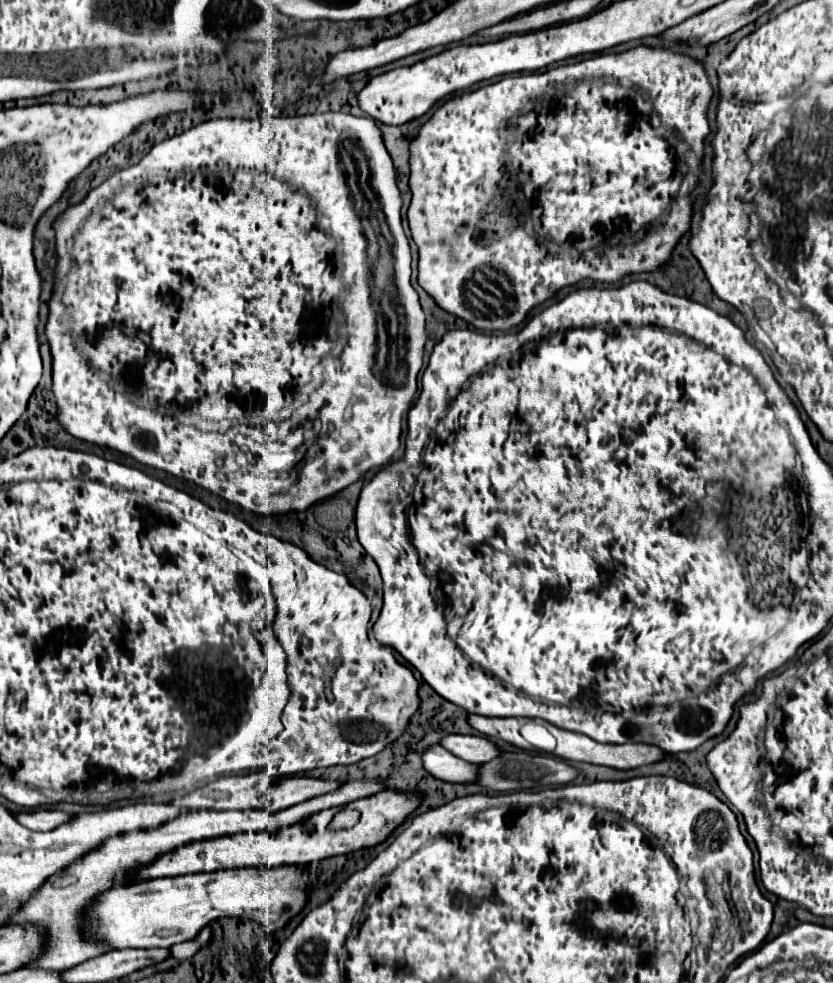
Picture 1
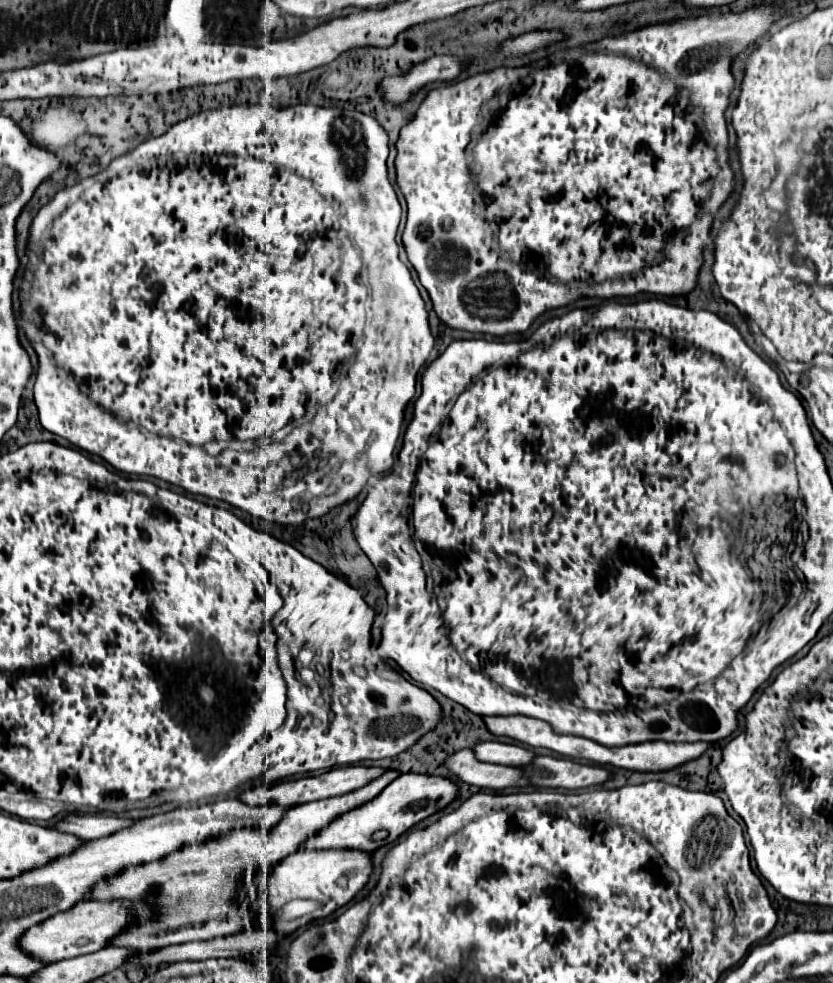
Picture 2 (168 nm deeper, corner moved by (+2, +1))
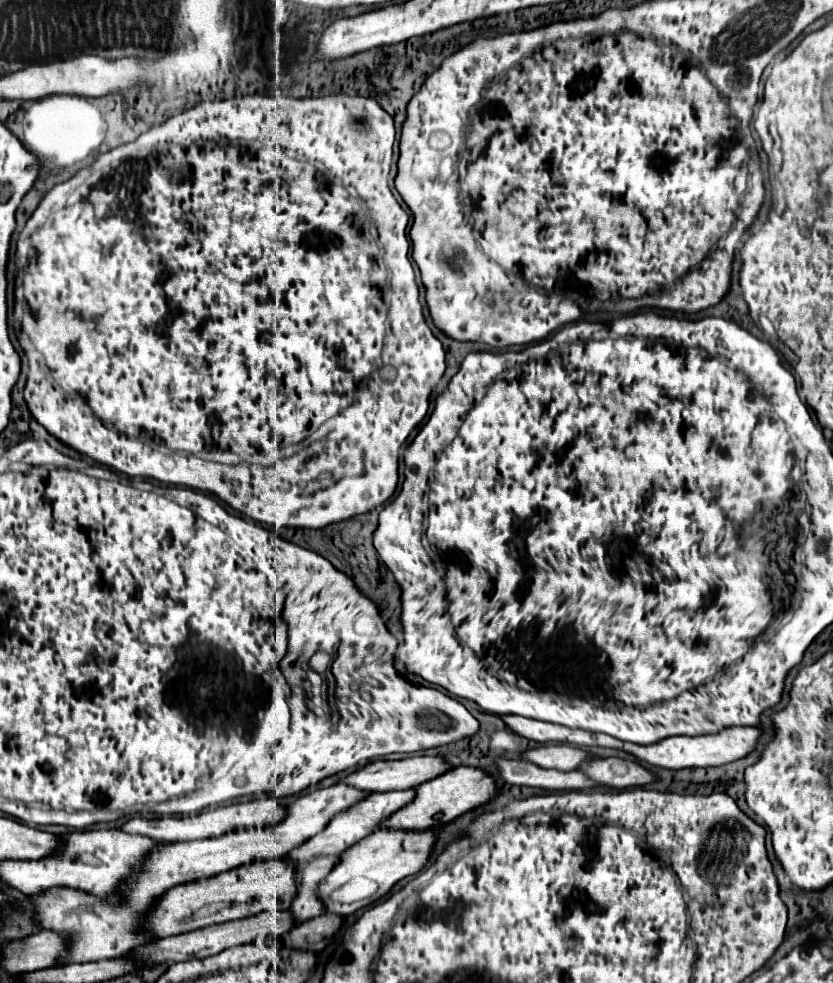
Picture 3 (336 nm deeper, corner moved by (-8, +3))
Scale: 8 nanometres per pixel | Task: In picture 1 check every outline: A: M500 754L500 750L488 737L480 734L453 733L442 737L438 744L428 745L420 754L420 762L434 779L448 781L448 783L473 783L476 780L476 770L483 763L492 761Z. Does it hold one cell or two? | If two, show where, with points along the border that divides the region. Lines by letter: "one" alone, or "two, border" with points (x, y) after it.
A: two, border (438, 744), (464, 761), (473, 762), (477, 766)

